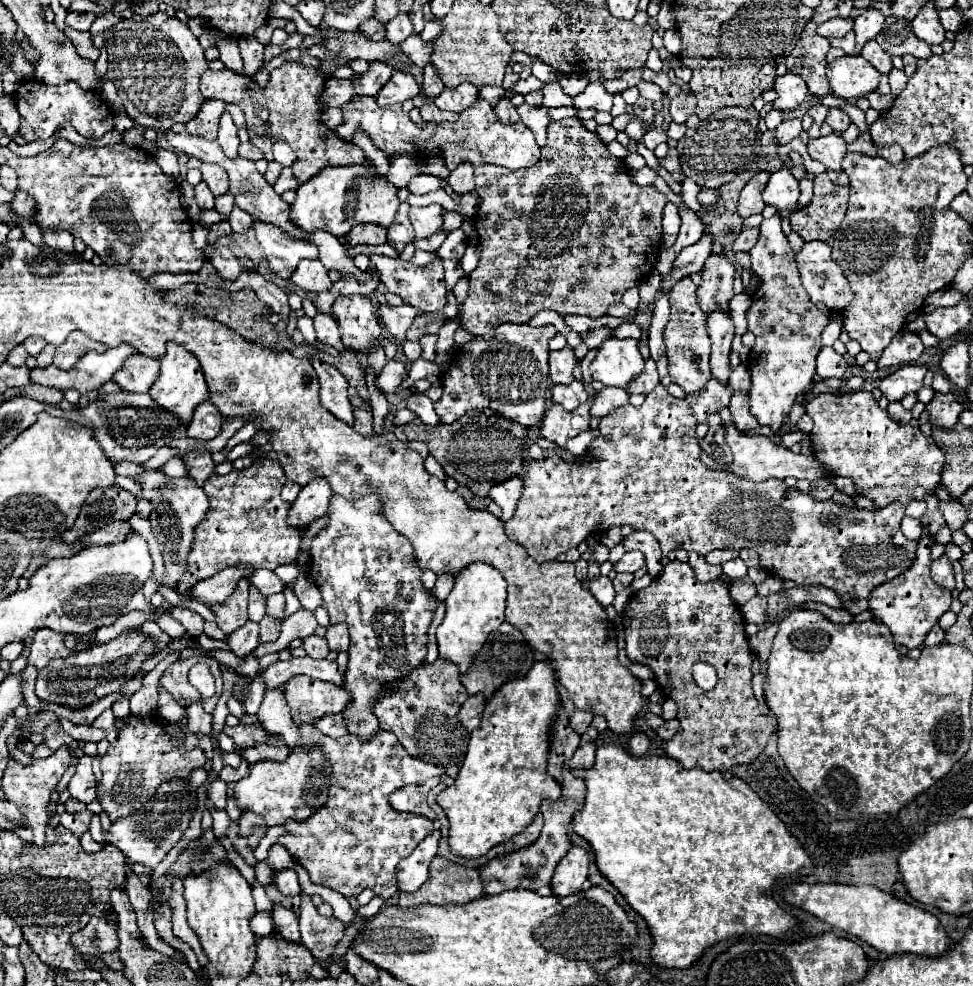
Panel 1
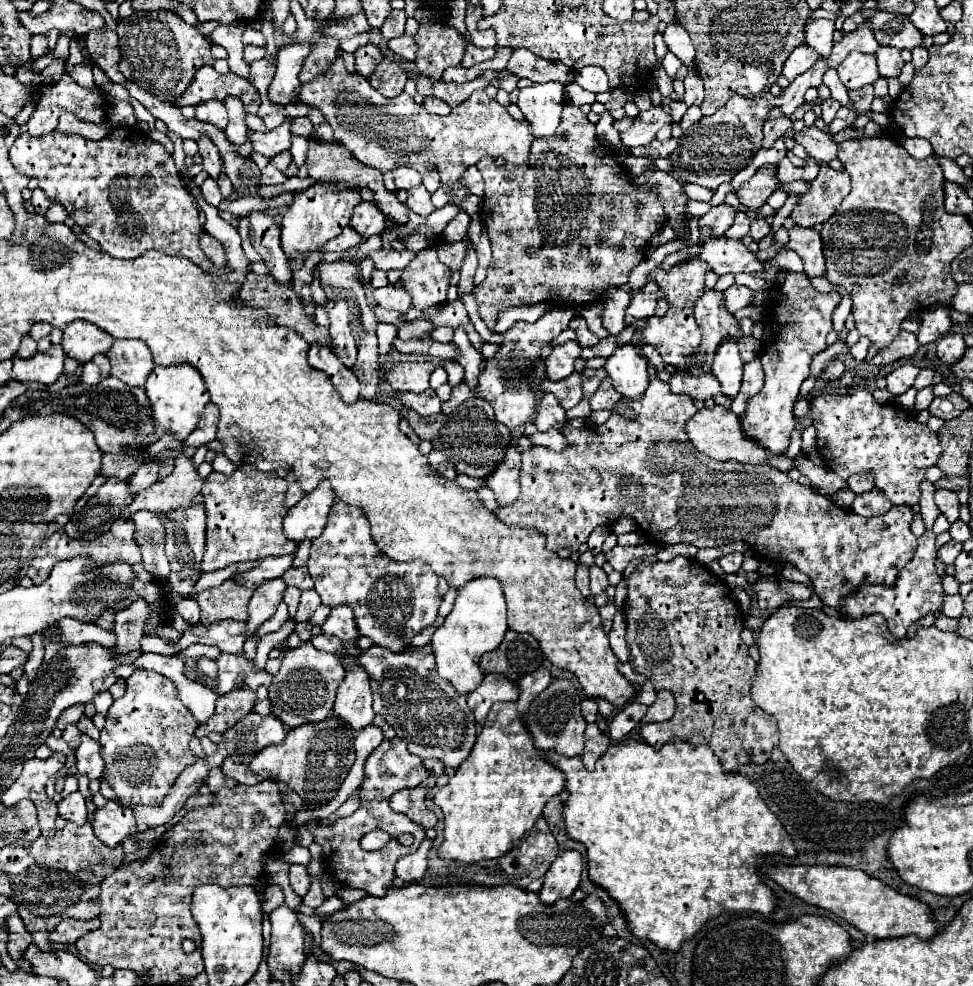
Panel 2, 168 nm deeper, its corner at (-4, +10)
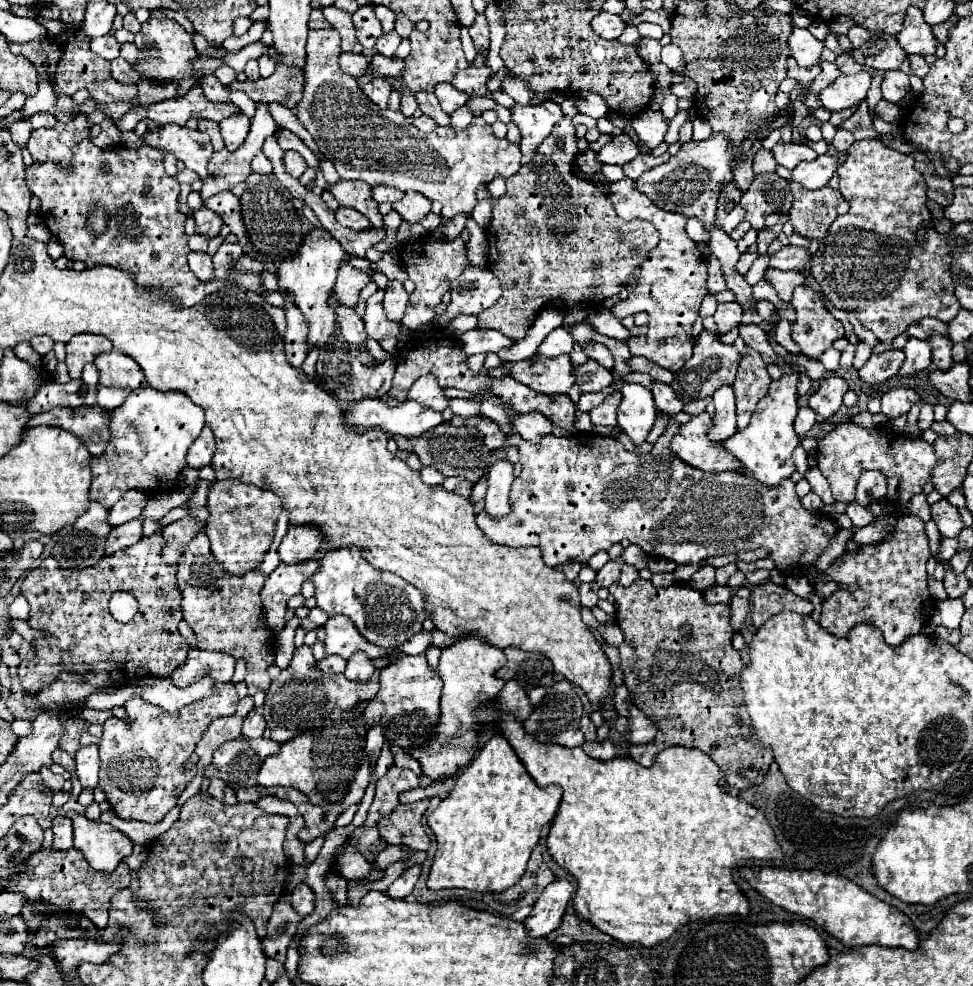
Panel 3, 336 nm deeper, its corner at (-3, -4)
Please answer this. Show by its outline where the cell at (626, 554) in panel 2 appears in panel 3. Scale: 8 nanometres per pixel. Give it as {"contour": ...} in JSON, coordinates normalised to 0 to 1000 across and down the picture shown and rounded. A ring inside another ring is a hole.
{"contour":[[[632,567],[632,569],[624,569],[616,579],[614,579],[614,591],[618,595],[628,595],[630,591],[636,589],[636,583],[638,583],[638,577],[640,577],[640,567]]]}

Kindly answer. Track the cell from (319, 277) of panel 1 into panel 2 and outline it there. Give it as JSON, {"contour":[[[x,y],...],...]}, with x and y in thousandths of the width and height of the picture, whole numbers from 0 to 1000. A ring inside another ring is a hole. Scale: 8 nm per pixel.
{"contour":[[[349,263],[343,267],[331,267],[329,271],[329,287],[335,291],[347,291],[347,293],[362,293],[366,307],[372,311],[372,315],[378,313],[378,305],[372,293],[372,287],[368,283],[368,269],[362,263]]]}

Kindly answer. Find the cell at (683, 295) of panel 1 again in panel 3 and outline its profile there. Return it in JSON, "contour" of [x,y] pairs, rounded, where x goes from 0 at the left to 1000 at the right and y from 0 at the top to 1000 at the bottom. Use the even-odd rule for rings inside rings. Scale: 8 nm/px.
{"contour":[[[638,182],[628,188],[628,204],[636,220],[640,222],[665,222],[669,224],[675,234],[679,236],[677,248],[667,255],[665,263],[661,265],[659,281],[646,297],[642,305],[636,305],[628,311],[628,317],[634,324],[642,324],[644,319],[653,319],[657,315],[665,315],[669,319],[667,324],[667,336],[663,340],[649,342],[644,346],[651,360],[665,362],[667,366],[688,374],[696,376],[704,370],[704,366],[710,364],[712,358],[712,328],[718,319],[718,311],[723,301],[727,299],[727,271],[723,259],[716,255],[716,246],[708,242],[704,236],[706,220],[700,216],[690,216],[677,212],[663,196],[655,194],[651,182]]]}

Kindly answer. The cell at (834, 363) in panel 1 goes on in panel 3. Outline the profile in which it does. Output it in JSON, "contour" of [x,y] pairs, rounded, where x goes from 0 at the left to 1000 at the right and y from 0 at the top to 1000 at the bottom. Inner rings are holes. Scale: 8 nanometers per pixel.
{"contour":[[[850,382],[844,386],[842,395],[831,403],[831,413],[846,423],[854,423],[862,413],[871,397],[871,386],[866,382]]]}

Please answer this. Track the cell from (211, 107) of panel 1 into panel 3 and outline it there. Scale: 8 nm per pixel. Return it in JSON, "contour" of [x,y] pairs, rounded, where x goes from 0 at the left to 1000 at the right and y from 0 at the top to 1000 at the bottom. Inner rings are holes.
{"contour":[[[207,121],[207,123],[205,123],[205,133],[213,135],[213,137],[217,139],[217,145],[219,145],[219,151],[221,151],[221,153],[225,153],[225,151],[231,149],[231,147],[229,147],[227,133],[225,133],[225,125],[221,125],[221,123],[217,123],[217,121]]]}

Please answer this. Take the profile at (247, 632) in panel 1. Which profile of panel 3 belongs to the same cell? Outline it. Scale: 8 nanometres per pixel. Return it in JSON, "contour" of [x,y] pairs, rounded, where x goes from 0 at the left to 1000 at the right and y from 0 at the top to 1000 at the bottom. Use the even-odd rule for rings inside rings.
{"contour":[[[194,658],[194,664],[190,672],[186,672],[178,685],[176,691],[182,697],[192,697],[200,689],[209,687],[215,683],[221,691],[231,693],[237,691],[242,678],[242,668],[237,668],[235,662],[231,660],[207,660],[207,658]]]}

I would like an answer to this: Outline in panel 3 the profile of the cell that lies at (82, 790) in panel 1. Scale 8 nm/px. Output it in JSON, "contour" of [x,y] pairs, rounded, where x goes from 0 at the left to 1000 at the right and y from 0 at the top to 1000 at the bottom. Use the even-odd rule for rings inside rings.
{"contour":[[[89,756],[89,758],[81,758],[79,766],[79,788],[83,792],[85,800],[98,800],[100,798],[100,784],[102,784],[102,760],[100,756]]]}

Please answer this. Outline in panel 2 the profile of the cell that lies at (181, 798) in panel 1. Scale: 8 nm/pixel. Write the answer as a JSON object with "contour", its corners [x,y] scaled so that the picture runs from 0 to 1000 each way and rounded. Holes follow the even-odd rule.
{"contour":[[[111,812],[105,820],[99,820],[90,829],[99,849],[111,857],[119,859],[123,857],[132,847],[138,847],[138,827],[136,823],[129,823],[121,818],[117,812]]]}

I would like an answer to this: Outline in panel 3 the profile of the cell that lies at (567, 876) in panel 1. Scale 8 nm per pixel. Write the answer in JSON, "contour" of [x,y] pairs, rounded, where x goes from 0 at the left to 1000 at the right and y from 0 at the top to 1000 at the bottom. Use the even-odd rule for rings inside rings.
{"contour":[[[570,891],[564,896],[548,918],[548,924],[540,932],[548,950],[558,950],[577,938],[581,920],[589,908],[589,896],[585,891]]]}

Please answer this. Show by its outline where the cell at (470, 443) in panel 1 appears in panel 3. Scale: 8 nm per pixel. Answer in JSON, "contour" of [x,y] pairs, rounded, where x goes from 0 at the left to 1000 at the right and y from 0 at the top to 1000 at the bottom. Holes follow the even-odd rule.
{"contour":[[[453,429],[451,433],[427,443],[427,445],[414,445],[414,443],[404,443],[410,451],[410,455],[416,457],[427,457],[427,461],[431,463],[431,468],[435,472],[447,474],[451,480],[455,480],[457,484],[478,484],[484,490],[490,490],[492,486],[496,486],[505,474],[505,463],[507,457],[503,453],[498,453],[496,449],[496,441],[490,439],[490,435],[478,433],[474,439],[474,433],[464,433],[459,429]]]}

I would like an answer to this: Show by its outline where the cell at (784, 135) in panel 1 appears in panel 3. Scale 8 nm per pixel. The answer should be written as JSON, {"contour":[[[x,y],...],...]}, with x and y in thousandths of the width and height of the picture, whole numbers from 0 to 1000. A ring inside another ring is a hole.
{"contour":[[[782,149],[782,151],[776,155],[776,159],[774,159],[774,175],[776,175],[776,177],[794,175],[797,169],[799,169],[799,165],[797,165],[794,155],[792,155],[790,151],[784,151],[784,149]]]}

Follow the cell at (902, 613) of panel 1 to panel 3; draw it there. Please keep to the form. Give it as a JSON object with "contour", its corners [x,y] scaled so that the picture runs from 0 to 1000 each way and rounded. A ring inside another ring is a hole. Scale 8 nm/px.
{"contour":[[[926,522],[914,549],[887,553],[887,559],[883,559],[883,563],[866,561],[846,581],[854,583],[854,587],[862,587],[862,591],[866,591],[866,595],[875,595],[875,599],[860,599],[860,603],[846,608],[846,624],[842,634],[858,646],[871,646],[879,634],[895,632],[905,638],[910,650],[916,656],[926,654],[936,644],[945,644],[961,616],[961,610],[953,595],[951,579],[955,565],[957,559],[953,553],[951,530],[940,522]]]}

